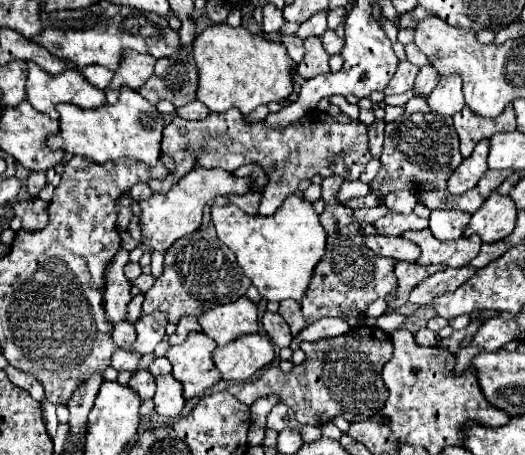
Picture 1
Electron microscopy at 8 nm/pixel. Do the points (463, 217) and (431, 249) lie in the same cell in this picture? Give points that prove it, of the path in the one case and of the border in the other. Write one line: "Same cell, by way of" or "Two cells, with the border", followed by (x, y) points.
Two cells, with the border (429, 228), (430, 232), (432, 232), (432, 234), (434, 235), (434, 238), (438, 240), (457, 240), (460, 239), (463, 235)

